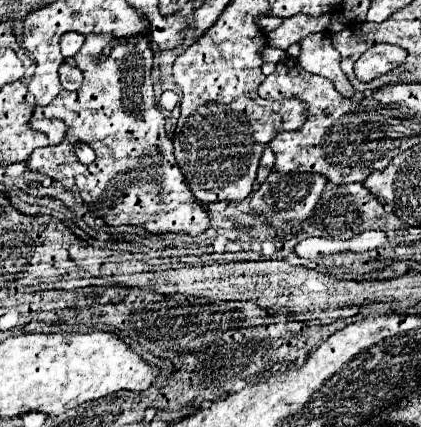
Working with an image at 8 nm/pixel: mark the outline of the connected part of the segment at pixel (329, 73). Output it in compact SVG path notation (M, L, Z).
M318 32L300 42L302 52L298 56L302 68L310 74L320 74L328 80L332 80L334 88L344 96L344 98L354 98L356 90L340 70L340 54L330 42L330 32Z

